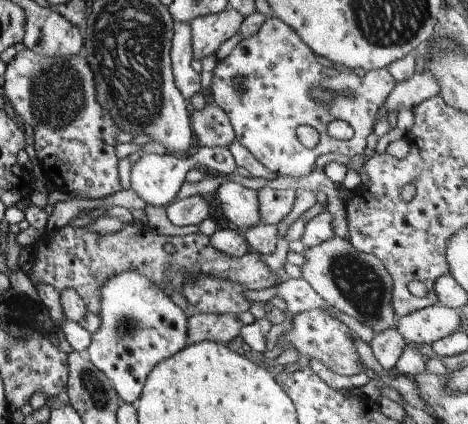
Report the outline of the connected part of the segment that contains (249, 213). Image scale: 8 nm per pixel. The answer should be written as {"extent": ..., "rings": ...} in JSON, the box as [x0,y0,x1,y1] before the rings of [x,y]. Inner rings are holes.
{"extent":[214,181,261,231],"rings":[[[233,181],[222,183],[214,192],[215,198],[220,200],[224,216],[236,224],[240,231],[261,222],[257,194],[257,190]]]}

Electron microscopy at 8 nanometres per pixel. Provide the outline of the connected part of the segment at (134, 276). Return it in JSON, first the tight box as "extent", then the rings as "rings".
{"extent":[85,271,189,404],"rings":[[[122,271],[109,276],[102,283],[100,300],[96,314],[100,318],[100,327],[91,333],[91,343],[85,354],[110,379],[121,401],[136,404],[154,365],[189,344],[189,314],[182,311],[154,281],[138,271]]]}

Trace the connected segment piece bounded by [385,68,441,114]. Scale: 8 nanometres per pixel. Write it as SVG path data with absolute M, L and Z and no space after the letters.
M422 68L421 74L413 74L409 79L396 83L385 100L388 104L387 114L393 110L399 111L402 107L413 110L423 100L439 95L440 91L435 78Z

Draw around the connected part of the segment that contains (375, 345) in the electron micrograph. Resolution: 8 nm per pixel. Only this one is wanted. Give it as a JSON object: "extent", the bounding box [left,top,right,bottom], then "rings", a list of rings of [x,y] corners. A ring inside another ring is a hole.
{"extent":[369,327,407,370],"rings":[[[390,327],[376,334],[369,344],[374,357],[388,370],[397,363],[407,343],[396,328]]]}

